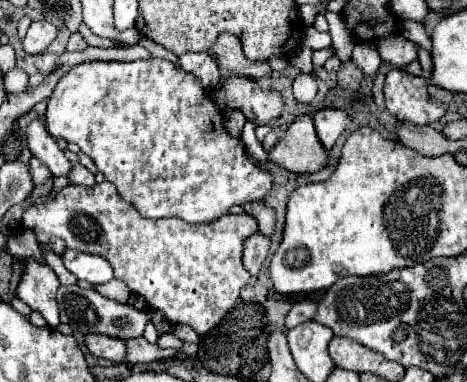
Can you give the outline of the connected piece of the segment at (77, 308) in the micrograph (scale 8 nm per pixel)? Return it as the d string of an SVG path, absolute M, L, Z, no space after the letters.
M62 285L58 289L58 305L60 305L60 321L68 323L74 331L80 331L82 335L102 333L102 335L108 335L108 337L128 341L128 339L142 337L144 327L150 321L146 311L136 309L130 303L120 303L120 301L114 301L114 299L108 299L94 289L80 289L78 285L70 285L70 287Z

